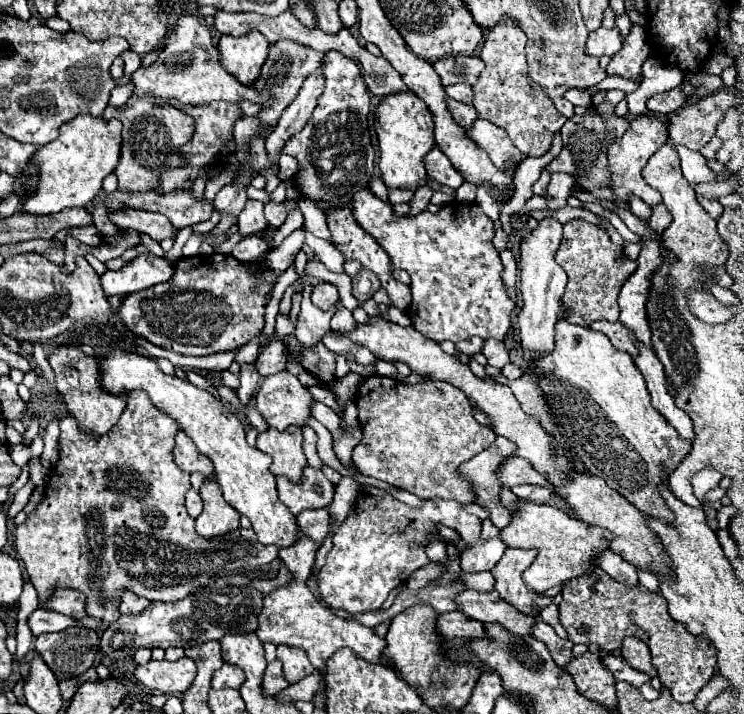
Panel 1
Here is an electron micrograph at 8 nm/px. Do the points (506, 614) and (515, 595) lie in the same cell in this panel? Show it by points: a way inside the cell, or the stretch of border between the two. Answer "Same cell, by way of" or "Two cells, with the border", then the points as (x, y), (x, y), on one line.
Two cells, with the border (494, 590), (498, 591), (500, 597), (506, 600), (506, 603), (517, 608), (518, 611), (538, 618)

